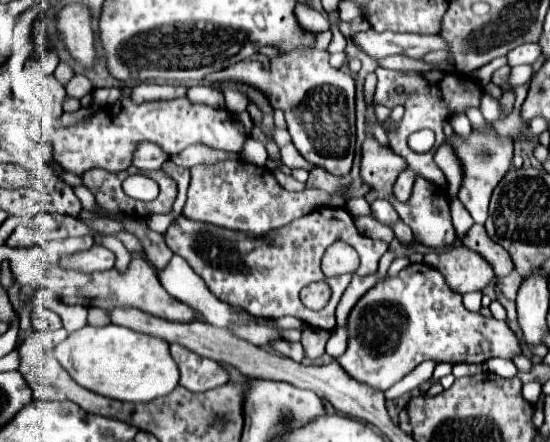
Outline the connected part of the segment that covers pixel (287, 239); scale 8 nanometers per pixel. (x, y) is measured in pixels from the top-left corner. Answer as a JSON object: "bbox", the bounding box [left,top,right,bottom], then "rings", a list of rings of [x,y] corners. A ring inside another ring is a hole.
{"bbox":[165,207,387,331],"rings":[[[319,207],[309,215],[295,219],[289,225],[273,229],[265,235],[231,231],[209,223],[191,221],[179,215],[167,227],[165,237],[167,237],[167,247],[175,255],[181,255],[191,265],[191,269],[207,283],[207,287],[211,289],[211,293],[215,293],[215,297],[227,301],[229,305],[239,305],[257,317],[279,319],[283,315],[295,315],[303,319],[309,327],[325,329],[325,331],[335,329],[335,307],[353,277],[351,273],[345,273],[327,279],[321,271],[321,257],[325,249],[335,241],[343,241],[355,247],[361,257],[357,275],[375,273],[379,259],[387,251],[385,241],[373,241],[357,231],[351,213],[347,213],[347,209],[343,207]],[[321,279],[327,279],[327,283],[333,289],[333,295],[325,305],[325,309],[311,311],[301,303],[299,291],[311,281],[321,281]]]}

